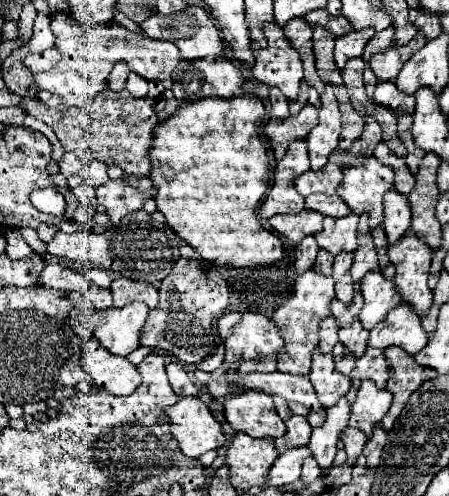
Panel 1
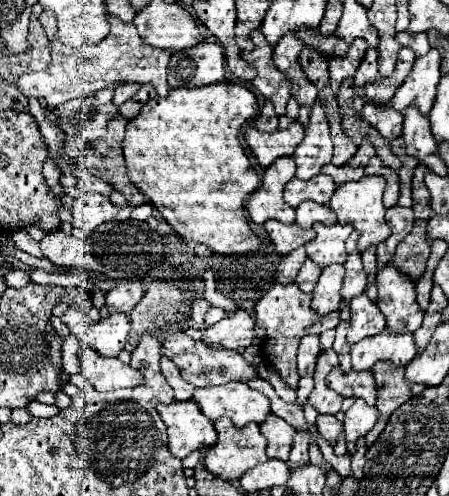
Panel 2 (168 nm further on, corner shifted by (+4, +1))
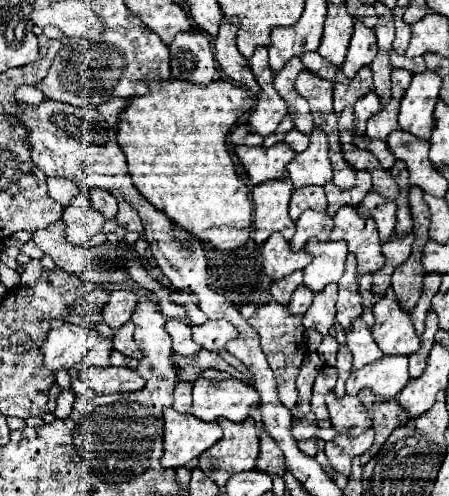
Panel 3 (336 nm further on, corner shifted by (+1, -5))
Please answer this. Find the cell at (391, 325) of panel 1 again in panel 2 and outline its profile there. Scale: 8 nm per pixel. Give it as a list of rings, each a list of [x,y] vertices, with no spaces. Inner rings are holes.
[[[382,332],[382,334],[378,334],[378,338],[366,338],[366,342],[354,344],[350,356],[352,356],[352,370],[356,370],[356,372],[370,370],[380,360],[392,362],[394,366],[406,366],[408,362],[414,360],[416,346],[414,346],[412,334],[386,334],[386,332]]]

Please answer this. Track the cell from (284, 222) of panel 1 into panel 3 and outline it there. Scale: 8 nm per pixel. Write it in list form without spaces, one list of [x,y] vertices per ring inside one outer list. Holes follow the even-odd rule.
[[[279,232],[269,236],[267,246],[263,244],[261,248],[261,256],[263,256],[263,270],[271,280],[281,280],[291,272],[305,268],[313,258],[307,250],[293,252],[289,248],[289,242]]]

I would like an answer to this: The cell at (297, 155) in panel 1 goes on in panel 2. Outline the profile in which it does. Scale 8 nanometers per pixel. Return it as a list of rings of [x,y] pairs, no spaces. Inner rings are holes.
[[[278,158],[278,162],[272,162],[266,168],[260,188],[250,194],[246,202],[246,210],[254,224],[264,224],[268,220],[294,224],[294,208],[288,206],[282,198],[282,190],[292,178],[294,158]]]

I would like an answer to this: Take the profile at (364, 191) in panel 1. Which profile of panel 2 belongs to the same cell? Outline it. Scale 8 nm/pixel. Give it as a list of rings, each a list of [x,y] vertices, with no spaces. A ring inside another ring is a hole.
[[[362,178],[358,182],[346,182],[338,186],[328,206],[332,208],[340,224],[352,224],[354,230],[360,232],[358,246],[356,246],[360,254],[370,246],[378,246],[390,236],[390,228],[386,226],[386,220],[384,220],[386,208],[382,204],[382,178]]]

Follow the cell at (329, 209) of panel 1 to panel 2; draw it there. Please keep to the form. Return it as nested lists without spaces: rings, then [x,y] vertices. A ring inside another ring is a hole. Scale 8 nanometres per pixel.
[[[302,202],[296,208],[296,224],[306,230],[306,228],[312,228],[312,224],[316,224],[316,222],[326,224],[326,226],[336,224],[334,212],[328,206],[322,206],[316,202]]]

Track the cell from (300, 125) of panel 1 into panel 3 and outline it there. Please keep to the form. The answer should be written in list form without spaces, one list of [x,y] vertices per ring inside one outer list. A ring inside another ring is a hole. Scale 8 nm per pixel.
[[[279,142],[271,148],[265,146],[235,146],[235,154],[247,170],[247,176],[253,184],[261,184],[265,180],[287,176],[285,166],[297,154],[287,142]]]

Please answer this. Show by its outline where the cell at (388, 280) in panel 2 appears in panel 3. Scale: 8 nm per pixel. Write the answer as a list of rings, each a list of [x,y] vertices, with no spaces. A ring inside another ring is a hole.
[[[389,290],[385,296],[373,306],[375,324],[373,324],[373,338],[383,350],[383,354],[413,354],[417,352],[421,340],[415,334],[413,322],[409,318],[409,312],[405,312],[397,296]]]

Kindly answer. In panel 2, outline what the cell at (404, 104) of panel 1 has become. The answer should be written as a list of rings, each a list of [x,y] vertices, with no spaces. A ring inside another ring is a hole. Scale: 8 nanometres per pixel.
[[[366,102],[364,108],[362,108],[362,112],[360,112],[360,118],[364,122],[368,122],[370,126],[374,126],[388,144],[394,138],[400,136],[400,130],[402,130],[402,114],[396,112],[390,106],[386,106],[386,110],[378,110],[376,106],[370,106],[370,102]]]

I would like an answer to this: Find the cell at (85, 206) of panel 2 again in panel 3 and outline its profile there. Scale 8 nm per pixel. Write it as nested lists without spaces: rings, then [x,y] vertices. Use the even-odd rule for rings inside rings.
[[[67,206],[63,210],[63,220],[67,224],[67,242],[81,246],[87,244],[89,238],[95,232],[103,230],[103,214],[95,208],[75,208],[75,206]]]

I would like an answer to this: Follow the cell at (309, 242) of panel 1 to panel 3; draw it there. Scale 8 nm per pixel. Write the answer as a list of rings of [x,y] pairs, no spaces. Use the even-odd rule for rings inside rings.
[[[295,272],[291,276],[285,276],[277,282],[273,282],[271,286],[271,294],[273,294],[273,300],[275,302],[289,302],[293,290],[303,282],[303,272]]]

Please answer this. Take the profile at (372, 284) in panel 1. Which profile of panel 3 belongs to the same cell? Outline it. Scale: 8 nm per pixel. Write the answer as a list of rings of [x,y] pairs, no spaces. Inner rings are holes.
[[[363,318],[353,320],[347,332],[347,346],[353,354],[353,370],[363,368],[365,364],[371,364],[383,356],[383,352],[377,348],[377,342],[373,340],[371,328],[363,322]]]

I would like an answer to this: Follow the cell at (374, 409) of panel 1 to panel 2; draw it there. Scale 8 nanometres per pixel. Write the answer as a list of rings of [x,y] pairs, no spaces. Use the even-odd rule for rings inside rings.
[[[356,400],[350,410],[346,412],[344,418],[344,432],[346,432],[346,446],[348,446],[348,454],[354,452],[354,444],[358,438],[366,436],[374,424],[378,420],[378,410],[376,406],[368,406],[362,400]]]

